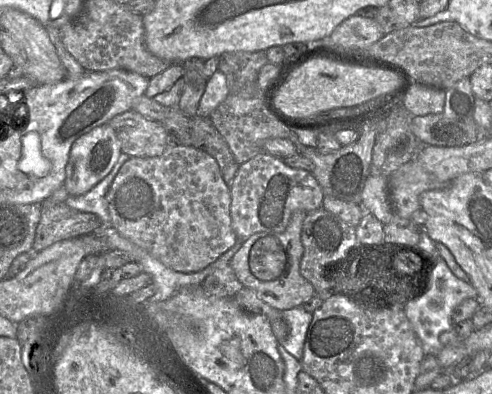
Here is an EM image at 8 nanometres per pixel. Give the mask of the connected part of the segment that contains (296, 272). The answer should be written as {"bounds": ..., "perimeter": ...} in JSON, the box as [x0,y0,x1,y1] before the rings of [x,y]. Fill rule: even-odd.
{"bounds":[230,211,315,311],"perimeter":[[[303,211],[294,212],[281,233],[265,231],[251,235],[241,243],[230,260],[230,266],[242,285],[252,289],[262,301],[280,311],[299,307],[315,295],[313,285],[300,273],[304,252],[301,232],[305,215]]]}

